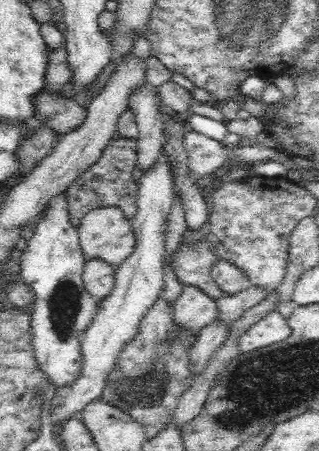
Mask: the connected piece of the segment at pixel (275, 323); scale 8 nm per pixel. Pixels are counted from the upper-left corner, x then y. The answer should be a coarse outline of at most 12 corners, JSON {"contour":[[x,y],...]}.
{"contour":[[272,309],[238,340],[240,353],[283,342],[290,326]]}

